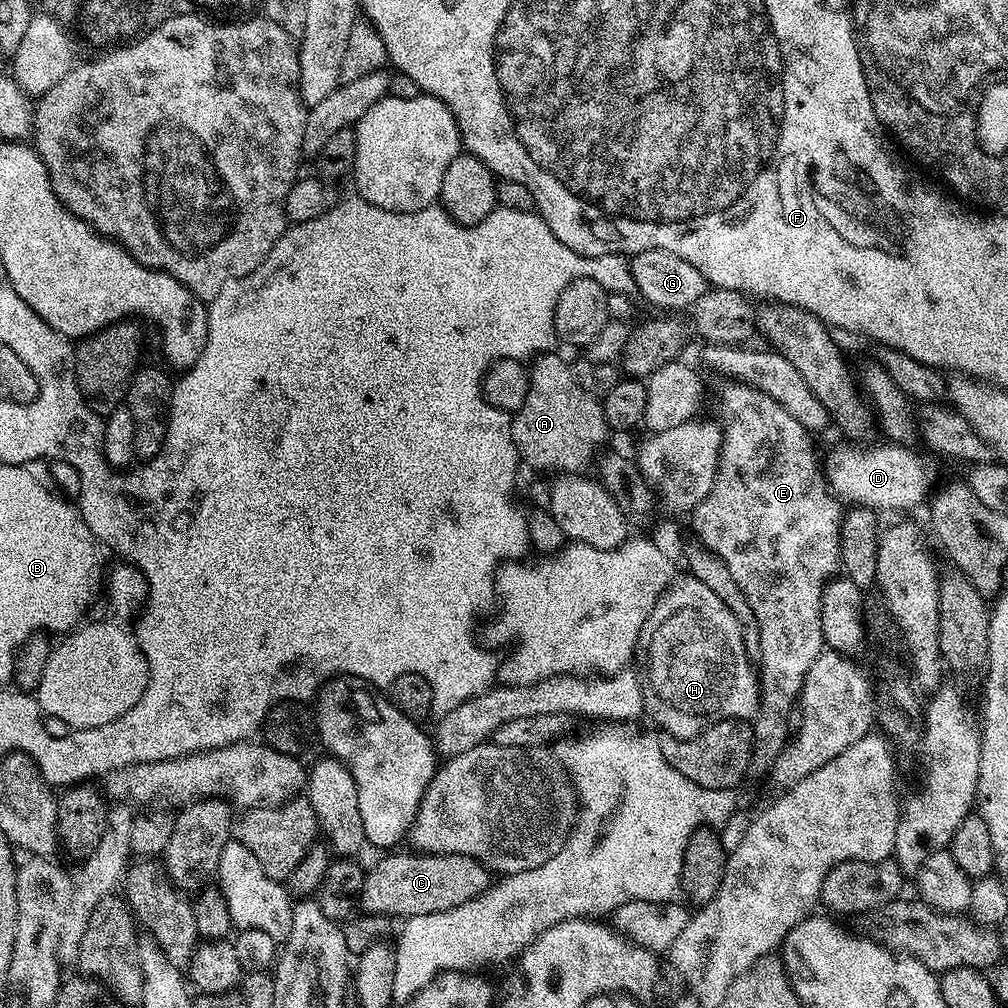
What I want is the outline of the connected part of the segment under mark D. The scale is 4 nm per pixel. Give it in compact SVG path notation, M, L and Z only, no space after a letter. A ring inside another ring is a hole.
M844 442L822 460L822 471L833 496L845 505L896 512L899 508L916 508L933 495L936 484L936 464L933 457L919 456L915 447L883 442L877 448Z

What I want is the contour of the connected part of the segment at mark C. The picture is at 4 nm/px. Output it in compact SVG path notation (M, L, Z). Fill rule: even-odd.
M412 850L400 851L381 855L384 857L373 868L369 867L365 871L358 897L359 907L361 904L365 913L388 914L391 913L391 908L408 908L408 916L438 914L442 910L450 910L462 902L478 898L494 880L493 873L469 856L434 856L417 854Z

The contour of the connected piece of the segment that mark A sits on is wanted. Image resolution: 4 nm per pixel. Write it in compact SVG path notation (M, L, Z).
M555 351L545 352L531 361L526 402L522 402L522 406L512 416L512 437L521 461L525 465L529 464L530 467L537 468L540 471L537 473L580 474L587 469L584 467L592 459L592 463L597 459L598 453L605 447L604 439L610 436L610 429L604 417L603 403L586 390L582 390L572 364L556 355Z

